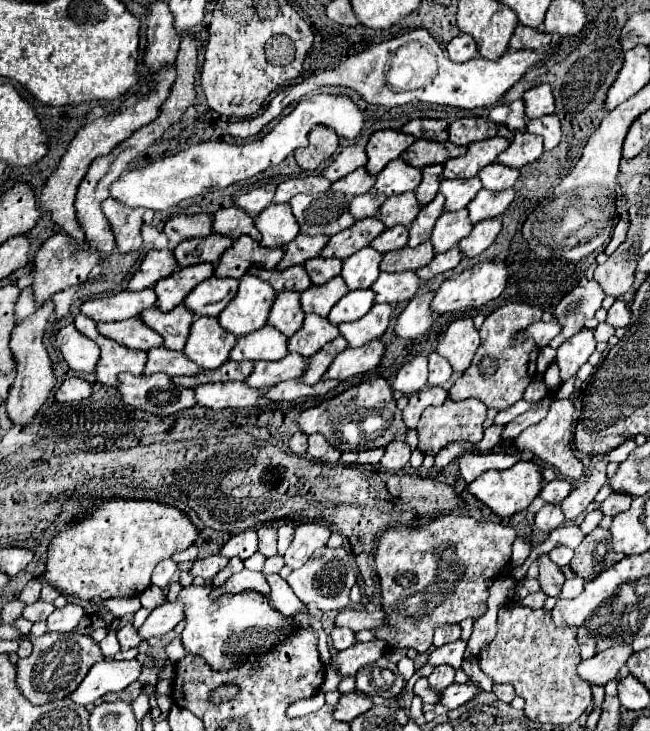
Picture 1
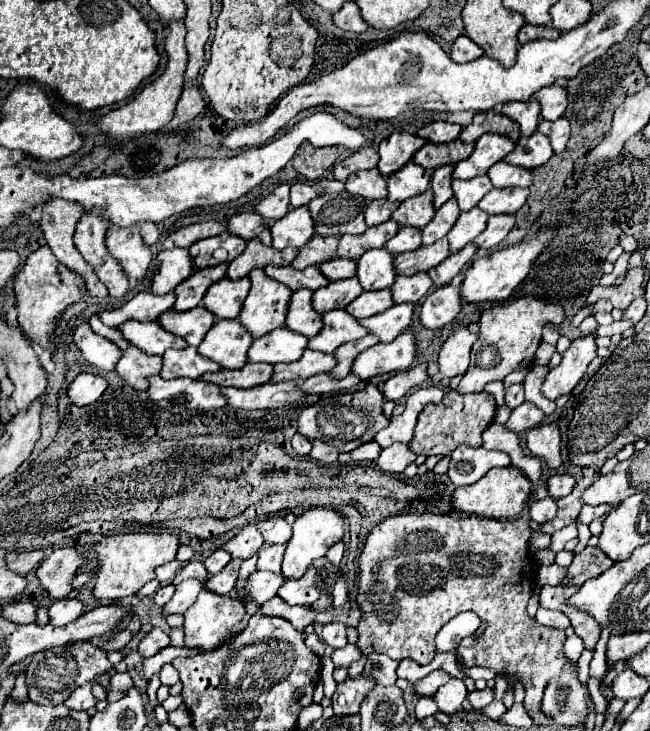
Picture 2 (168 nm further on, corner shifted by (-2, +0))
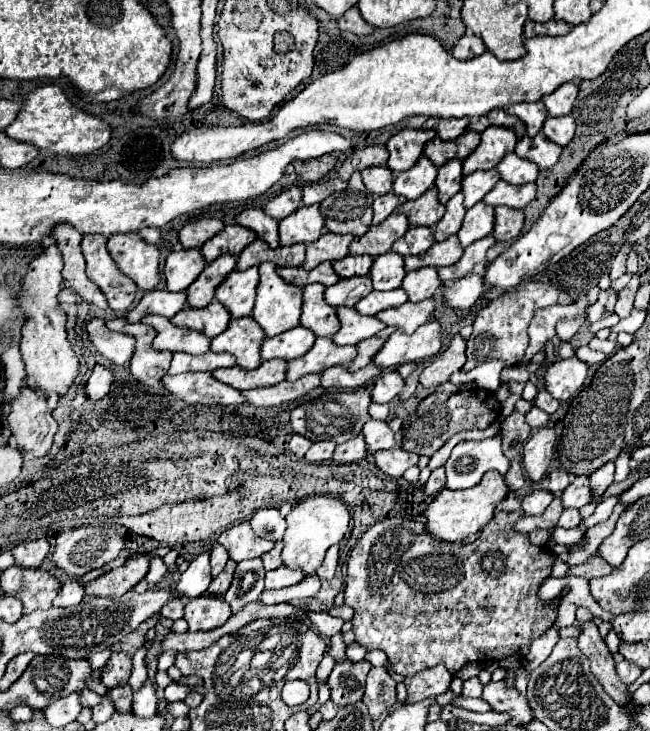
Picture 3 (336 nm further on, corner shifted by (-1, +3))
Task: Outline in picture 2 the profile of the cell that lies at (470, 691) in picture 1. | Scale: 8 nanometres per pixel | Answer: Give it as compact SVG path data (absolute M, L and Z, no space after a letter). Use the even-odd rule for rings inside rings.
M474 689L474 691L470 691L468 693L468 697L466 697L468 701L470 701L470 705L474 707L474 709L484 709L488 703L492 703L494 701L494 693L492 693L492 689L482 689L482 691L478 691L478 689Z

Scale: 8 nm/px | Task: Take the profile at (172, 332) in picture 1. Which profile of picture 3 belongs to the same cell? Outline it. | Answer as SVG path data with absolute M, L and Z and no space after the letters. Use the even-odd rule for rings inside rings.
M217 300L201 310L199 308L185 308L181 314L175 314L171 318L171 322L175 326L203 332L209 338L219 336L229 326L229 320L231 320L231 312L223 304L219 304Z

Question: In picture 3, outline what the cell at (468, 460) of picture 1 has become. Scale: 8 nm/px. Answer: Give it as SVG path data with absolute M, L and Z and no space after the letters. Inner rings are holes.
M499 434L487 440L467 440L459 442L451 458L445 462L447 472L447 488L463 490L473 488L481 482L487 470L497 470L499 474L507 474L509 460L501 452Z

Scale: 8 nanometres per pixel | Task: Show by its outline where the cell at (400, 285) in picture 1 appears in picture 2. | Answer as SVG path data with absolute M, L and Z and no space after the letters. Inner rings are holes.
M416 273L412 277L398 275L394 283L390 285L392 301L394 303L418 303L428 293L430 287L432 287L432 281L426 273Z

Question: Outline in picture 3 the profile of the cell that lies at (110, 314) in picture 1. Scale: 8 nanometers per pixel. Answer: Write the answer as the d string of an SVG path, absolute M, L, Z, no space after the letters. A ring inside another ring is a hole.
M151 290L139 300L139 304L125 316L129 322L141 322L149 314L161 314L165 318L173 318L187 306L185 292L167 292L167 290Z

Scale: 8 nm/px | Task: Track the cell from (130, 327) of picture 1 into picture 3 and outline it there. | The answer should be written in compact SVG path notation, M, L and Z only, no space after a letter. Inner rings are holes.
M149 316L143 318L145 324L153 326L157 330L157 336L153 340L155 350L171 350L171 352L187 352L187 354L205 354L209 352L211 338L207 338L201 332L187 330L173 326L163 316Z

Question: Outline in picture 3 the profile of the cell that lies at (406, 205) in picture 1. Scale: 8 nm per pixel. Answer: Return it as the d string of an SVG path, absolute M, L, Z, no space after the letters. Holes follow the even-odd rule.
M431 188L417 200L401 204L397 212L403 212L411 226L435 226L443 218L445 206L437 200L437 188Z

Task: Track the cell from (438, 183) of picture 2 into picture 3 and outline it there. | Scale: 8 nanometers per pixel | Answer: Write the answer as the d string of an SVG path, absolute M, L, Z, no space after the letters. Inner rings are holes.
M453 160L447 162L445 166L439 168L439 176L437 176L437 190L439 190L439 200L443 204L449 202L449 198L453 198L459 190L461 190L461 182L463 182L463 172L461 172L463 160Z

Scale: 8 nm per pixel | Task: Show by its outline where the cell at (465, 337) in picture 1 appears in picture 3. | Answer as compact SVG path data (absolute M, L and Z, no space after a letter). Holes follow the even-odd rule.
M457 334L451 344L437 354L437 358L433 358L433 362L429 364L429 368L425 368L419 376L419 382L425 388L437 388L441 384L445 384L449 380L449 376L457 370L461 370L465 364L465 340Z

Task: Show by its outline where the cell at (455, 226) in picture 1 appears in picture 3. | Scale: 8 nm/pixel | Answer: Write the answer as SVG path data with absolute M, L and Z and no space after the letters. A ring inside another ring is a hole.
M477 202L473 208L467 210L463 226L457 232L457 236L461 240L461 246L467 248L469 244L489 236L493 232L493 226L495 226L495 210L493 210L493 206L489 206L485 202Z

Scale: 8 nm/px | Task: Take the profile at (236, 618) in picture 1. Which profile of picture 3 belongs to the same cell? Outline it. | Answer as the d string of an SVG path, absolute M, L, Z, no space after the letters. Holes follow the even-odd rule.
M199 596L189 600L185 606L185 620L191 632L207 632L219 628L229 620L231 614L233 612L223 598Z

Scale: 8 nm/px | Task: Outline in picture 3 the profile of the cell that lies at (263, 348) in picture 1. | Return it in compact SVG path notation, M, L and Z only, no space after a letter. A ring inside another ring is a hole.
M297 326L293 330L287 330L285 334L267 338L261 346L261 356L263 356L263 360L271 360L271 358L293 360L293 358L299 358L305 352L309 352L315 338L317 336L309 328Z

